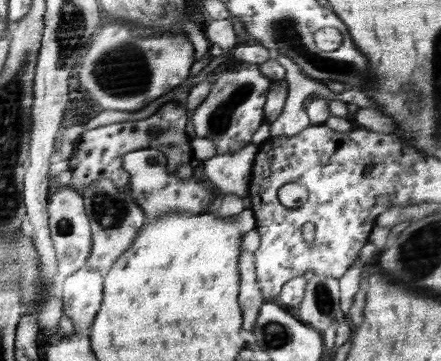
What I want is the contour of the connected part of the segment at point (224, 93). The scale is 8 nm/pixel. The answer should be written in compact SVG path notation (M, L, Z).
M243 61L233 62L228 71L216 77L210 96L193 113L197 136L214 140L218 145L218 154L234 154L244 149L252 134L264 122L266 94L269 94L272 85L268 77L260 72L260 66Z

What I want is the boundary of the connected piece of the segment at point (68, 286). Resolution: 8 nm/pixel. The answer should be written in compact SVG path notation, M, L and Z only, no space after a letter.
M88 264L70 276L62 287L65 314L73 320L75 332L91 337L105 299L106 276Z

